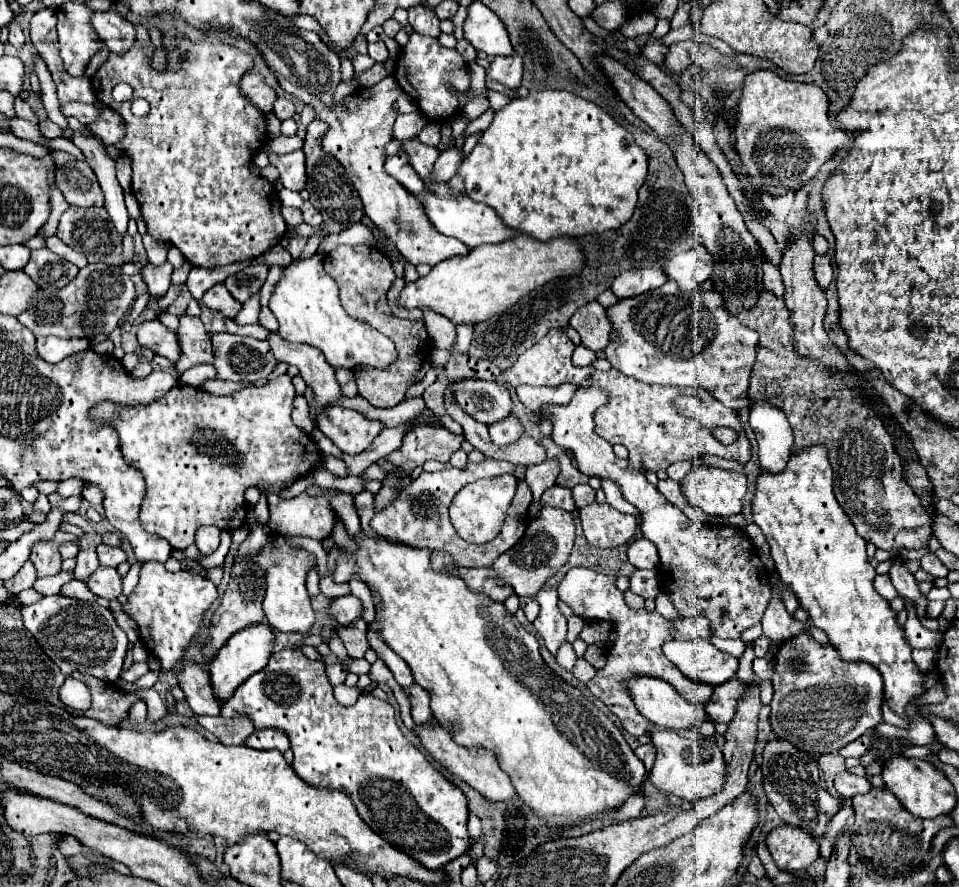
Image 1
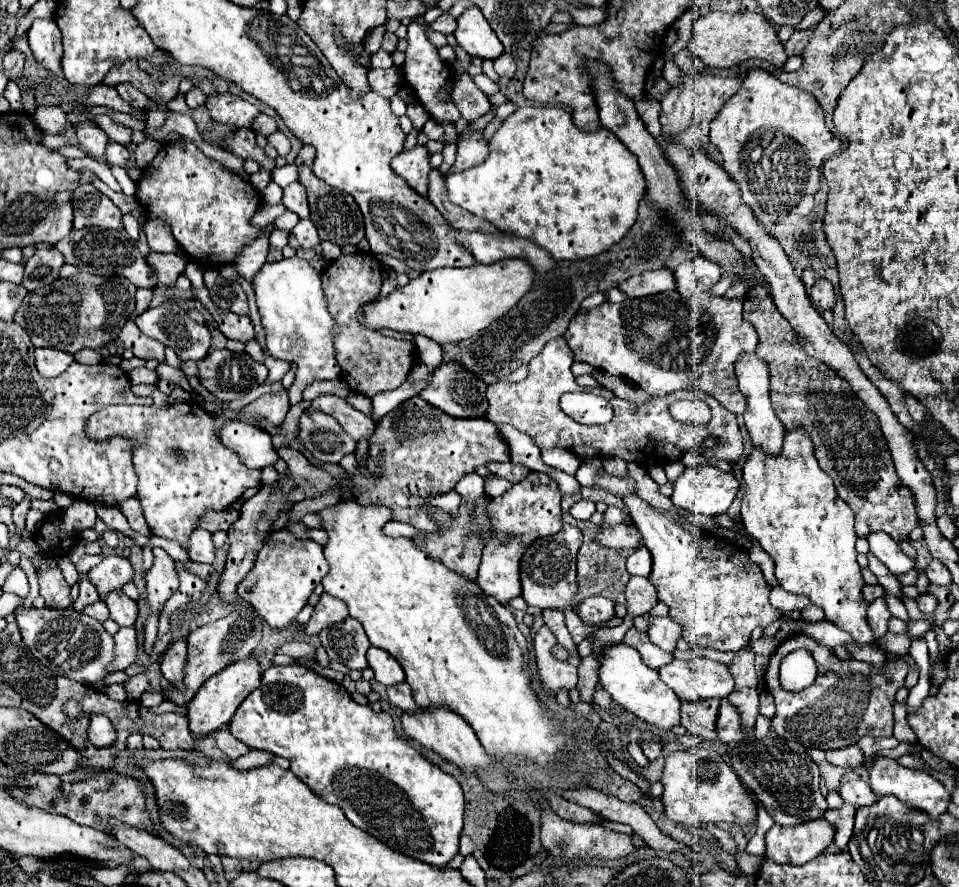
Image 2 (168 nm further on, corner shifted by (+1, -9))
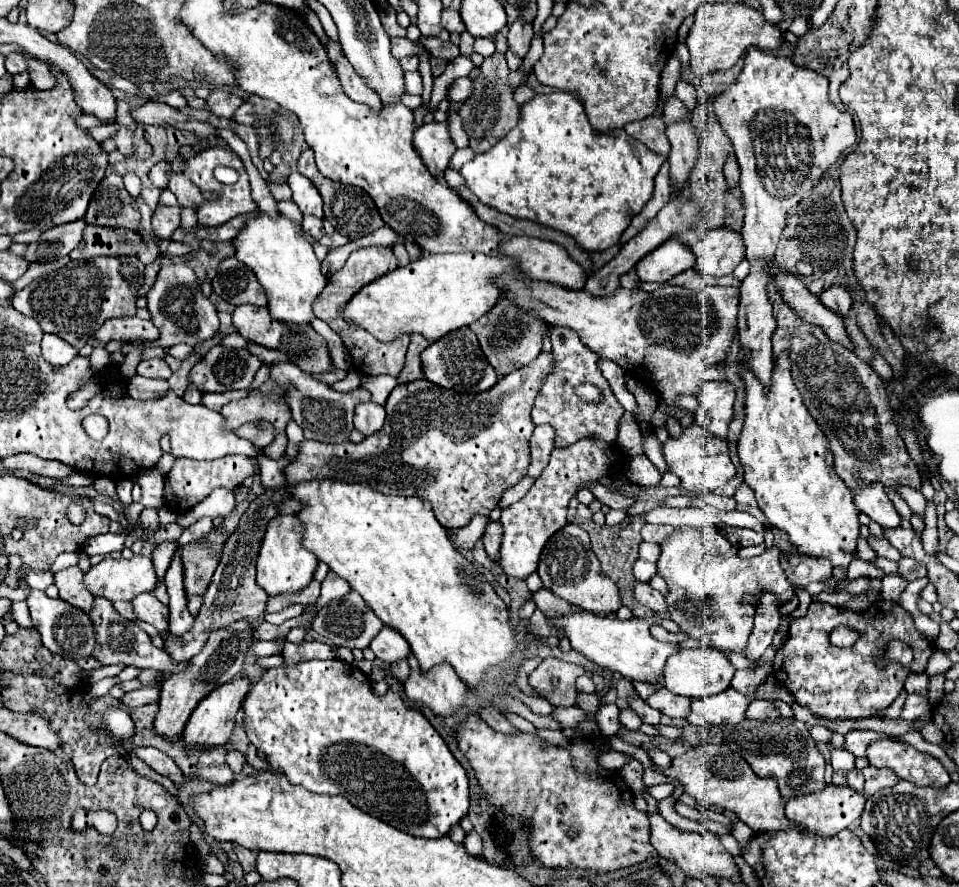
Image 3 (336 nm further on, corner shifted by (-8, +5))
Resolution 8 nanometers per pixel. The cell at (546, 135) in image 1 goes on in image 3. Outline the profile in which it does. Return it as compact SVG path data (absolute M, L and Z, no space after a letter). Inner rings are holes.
M567 92L541 94L523 104L521 112L523 118L503 140L463 164L459 174L465 178L467 188L473 190L477 200L489 208L505 212L513 218L533 220L573 236L575 242L587 252L603 252L615 246L633 216L637 216L653 198L653 180L665 158L625 134L625 130L605 134L595 132L589 126L583 104Z

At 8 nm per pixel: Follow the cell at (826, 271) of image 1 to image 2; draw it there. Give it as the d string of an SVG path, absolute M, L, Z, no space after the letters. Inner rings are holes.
M818 278L814 282L814 286L810 288L810 300L812 300L814 308L818 308L818 310L832 310L834 302L836 302L834 286L826 278Z

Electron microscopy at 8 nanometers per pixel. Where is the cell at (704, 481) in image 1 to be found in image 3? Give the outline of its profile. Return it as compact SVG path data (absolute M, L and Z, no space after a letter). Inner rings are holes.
M697 420L689 428L681 426L679 438L669 436L669 440L663 444L663 458L667 462L669 472L677 474L681 486L693 494L705 494L709 490L715 490L727 484L735 476L735 466L729 458L727 442L723 438L717 438L709 430L705 430Z

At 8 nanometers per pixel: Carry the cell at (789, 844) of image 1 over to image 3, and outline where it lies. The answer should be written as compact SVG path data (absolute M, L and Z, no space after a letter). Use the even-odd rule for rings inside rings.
M827 784L823 790L815 790L807 796L791 798L785 804L785 814L789 820L799 822L803 830L809 832L821 832L821 836L833 836L841 830L845 830L853 820L861 816L865 808L865 796L851 786L837 786L837 784Z

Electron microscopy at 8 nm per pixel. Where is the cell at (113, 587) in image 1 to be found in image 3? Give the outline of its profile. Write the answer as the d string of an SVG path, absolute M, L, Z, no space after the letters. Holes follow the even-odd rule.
M151 592L149 594L139 594L133 600L133 608L139 620L153 624L159 632L169 630L169 610L163 606Z

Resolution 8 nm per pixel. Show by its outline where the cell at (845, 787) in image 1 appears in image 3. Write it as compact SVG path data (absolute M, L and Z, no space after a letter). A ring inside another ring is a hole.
M867 766L863 770L863 776L865 776L865 788L863 792L867 796L879 792L881 788L889 788L889 786L895 786L899 782L897 774L889 768L873 768L873 766Z

